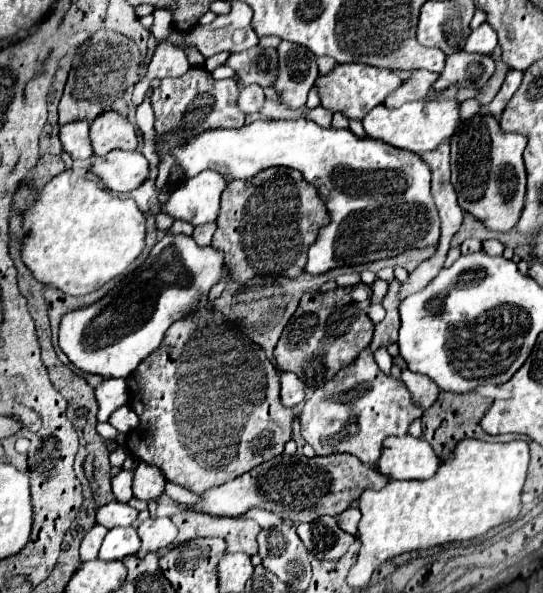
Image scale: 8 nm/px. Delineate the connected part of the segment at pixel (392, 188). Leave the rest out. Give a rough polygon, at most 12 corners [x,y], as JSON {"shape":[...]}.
{"shape":[[309,119],[155,135],[173,169],[291,167],[331,223],[305,273],[435,245],[417,153]]}

